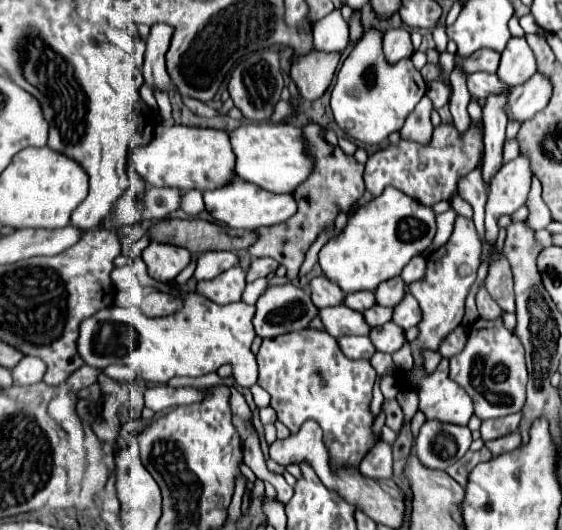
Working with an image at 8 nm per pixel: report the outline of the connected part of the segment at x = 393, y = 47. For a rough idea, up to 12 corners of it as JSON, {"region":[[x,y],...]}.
{"region":[[405,27],[385,31],[383,51],[395,63],[413,55]]}

